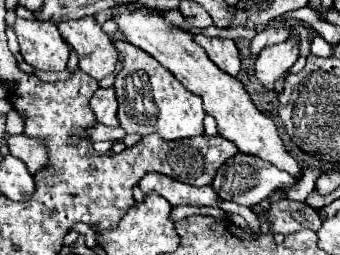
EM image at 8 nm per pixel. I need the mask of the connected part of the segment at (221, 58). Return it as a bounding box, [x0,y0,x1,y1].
[193,34,239,76]

